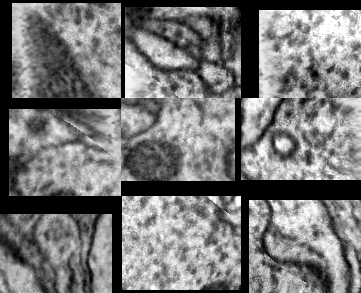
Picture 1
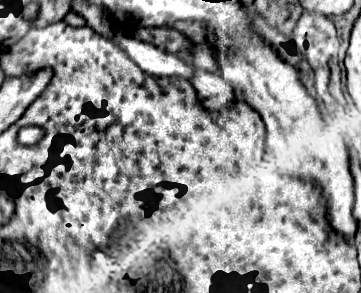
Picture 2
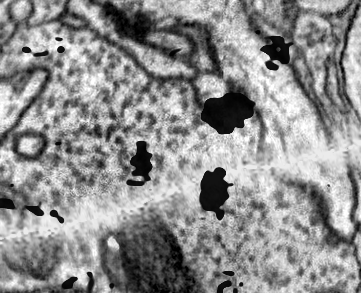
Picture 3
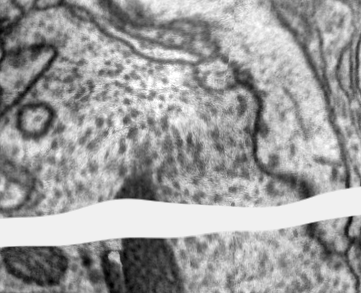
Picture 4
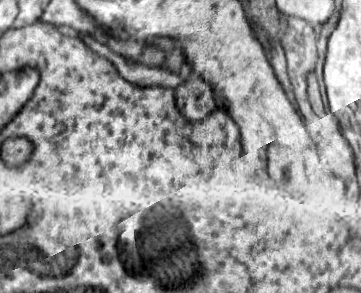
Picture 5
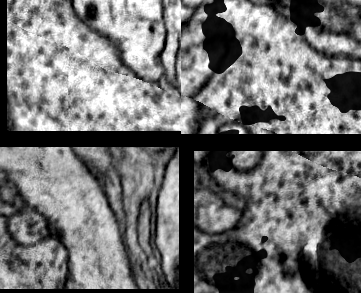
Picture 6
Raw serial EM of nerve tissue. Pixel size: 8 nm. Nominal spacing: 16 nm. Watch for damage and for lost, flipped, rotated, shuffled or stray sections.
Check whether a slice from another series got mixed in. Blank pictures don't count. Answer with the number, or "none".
none

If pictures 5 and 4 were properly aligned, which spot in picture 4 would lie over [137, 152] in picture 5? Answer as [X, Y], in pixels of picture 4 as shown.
[157, 104]

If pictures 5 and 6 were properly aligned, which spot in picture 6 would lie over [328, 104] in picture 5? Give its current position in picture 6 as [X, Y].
[154, 233]

